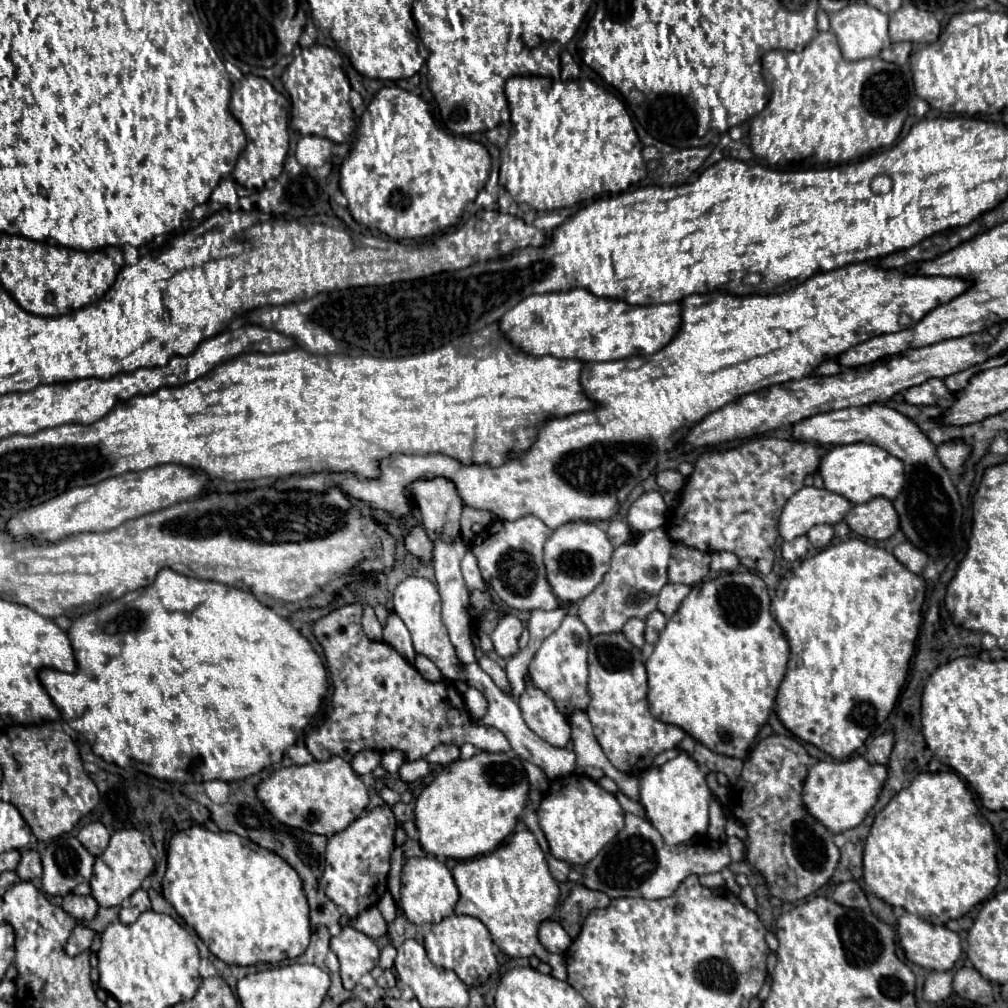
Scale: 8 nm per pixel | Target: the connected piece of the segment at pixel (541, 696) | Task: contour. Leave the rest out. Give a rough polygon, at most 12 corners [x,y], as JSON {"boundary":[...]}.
{"boundary":[[526,685],[518,707],[526,725],[566,747],[570,725],[546,693]]}

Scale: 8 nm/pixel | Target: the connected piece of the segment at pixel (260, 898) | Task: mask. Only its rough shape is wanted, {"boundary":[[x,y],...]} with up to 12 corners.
{"boundary":[[200,825],[162,895],[226,965],[300,957],[298,873]]}

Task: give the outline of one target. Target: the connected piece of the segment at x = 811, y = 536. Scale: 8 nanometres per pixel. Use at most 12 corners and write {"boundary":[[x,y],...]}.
{"boundary":[[816,525],[808,531],[808,541],[814,547],[830,545],[834,529]]}

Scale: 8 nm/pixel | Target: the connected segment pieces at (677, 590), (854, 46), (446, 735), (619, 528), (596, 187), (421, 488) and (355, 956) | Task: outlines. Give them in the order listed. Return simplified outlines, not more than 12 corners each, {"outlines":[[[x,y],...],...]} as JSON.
{"outlines":[[[666,583],[658,595],[658,609],[672,617],[688,585]],[[864,3],[830,17],[848,61],[890,45],[890,15]],[[354,603],[314,623],[334,687],[316,761],[440,743],[512,751],[362,631]],[[618,519],[610,521],[606,533],[614,547],[630,539],[630,527]],[[506,81],[499,184],[536,211],[646,177],[624,101]],[[416,479],[416,499],[428,533],[460,533],[462,499],[450,479]],[[350,925],[330,939],[344,989],[378,965],[376,943]]]}

